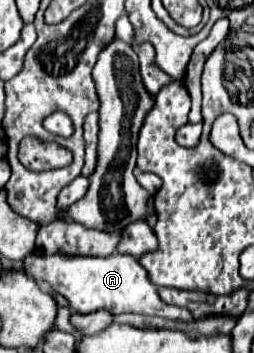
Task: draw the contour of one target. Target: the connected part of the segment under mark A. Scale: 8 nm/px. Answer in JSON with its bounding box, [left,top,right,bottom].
[26,251,194,321]

